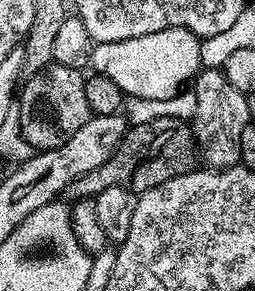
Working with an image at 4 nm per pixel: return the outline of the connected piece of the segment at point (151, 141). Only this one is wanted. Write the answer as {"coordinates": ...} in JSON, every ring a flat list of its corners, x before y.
{"coordinates":[[160,117,145,124,129,127,128,133,114,150,114,154,98,170,90,170,90,174,82,174,62,193,68,202,91,200,102,190,110,190,110,186,122,186,131,192,141,193,154,186,162,186,162,182,170,182,170,178,178,178,182,174,193,171,198,164,196,135,192,133,192,125,187,119,178,117]]}

